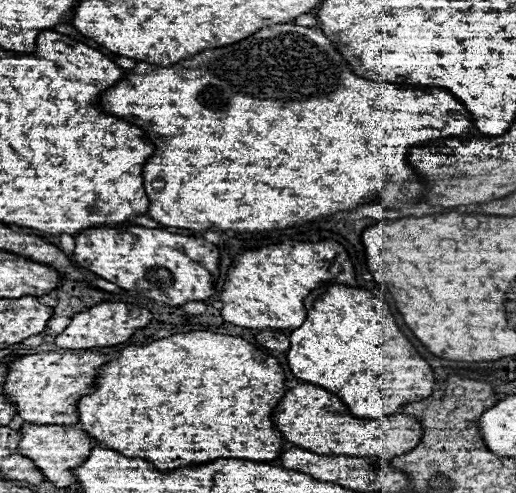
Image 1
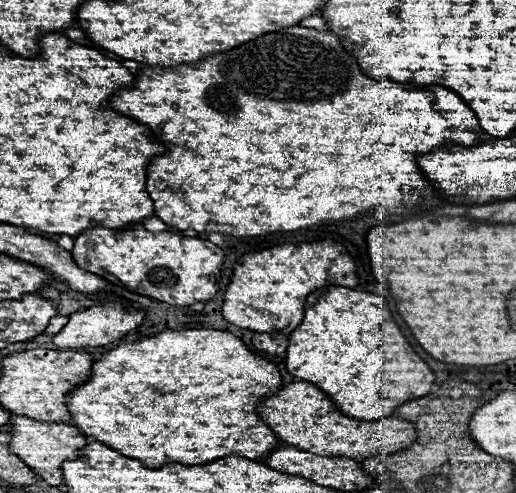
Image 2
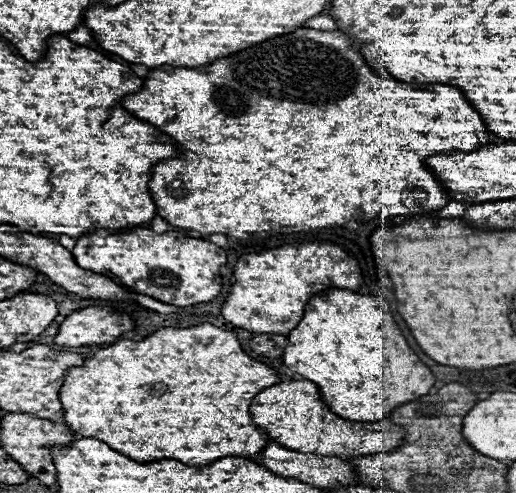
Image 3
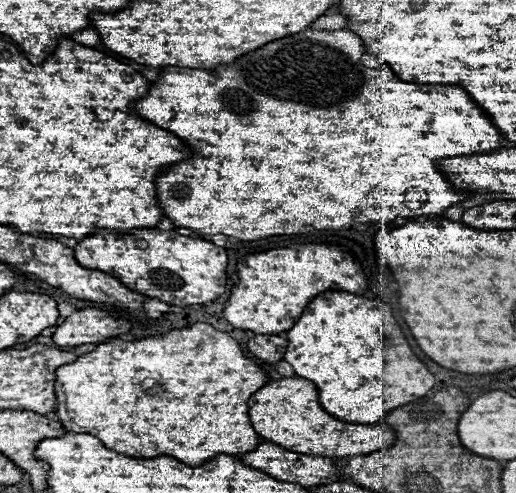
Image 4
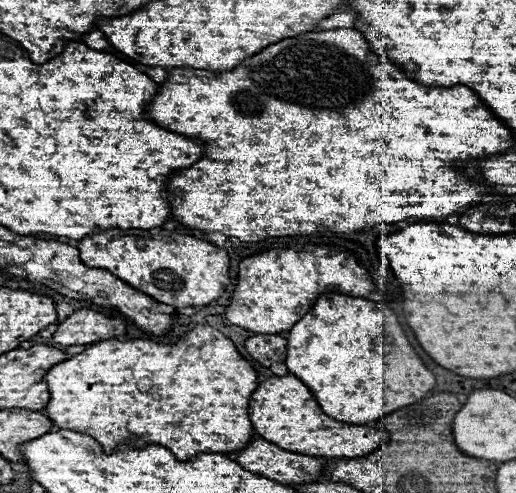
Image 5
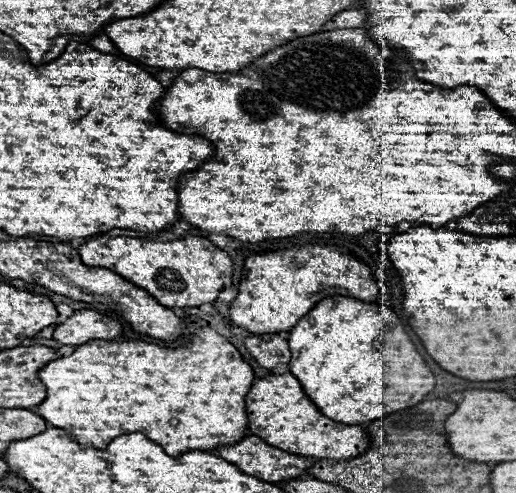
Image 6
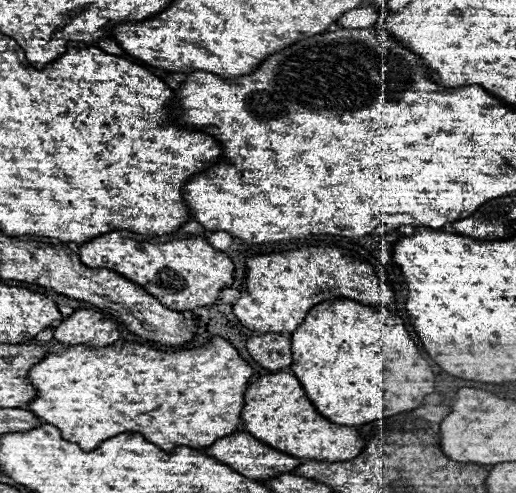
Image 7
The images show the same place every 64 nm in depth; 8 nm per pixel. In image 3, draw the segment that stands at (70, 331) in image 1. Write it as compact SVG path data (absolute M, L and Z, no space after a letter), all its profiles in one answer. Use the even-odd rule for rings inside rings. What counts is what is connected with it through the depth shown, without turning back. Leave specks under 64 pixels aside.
M86 308L70 314L56 334L60 346L90 346L112 344L124 332L134 328L134 320L128 314L111 308Z

